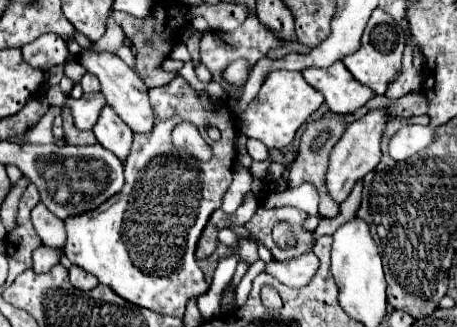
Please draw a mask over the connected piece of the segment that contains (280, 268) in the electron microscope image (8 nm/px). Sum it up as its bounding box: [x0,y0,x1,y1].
[264,253,318,287]

